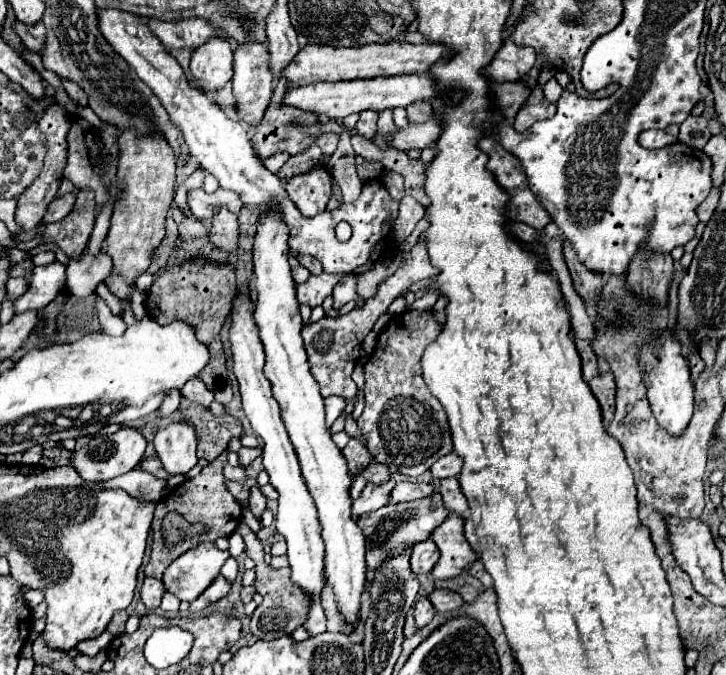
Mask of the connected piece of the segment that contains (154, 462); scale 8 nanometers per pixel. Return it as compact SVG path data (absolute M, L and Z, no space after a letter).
M157 456L143 458L141 464L139 464L139 468L145 470L145 472L149 472L149 474L153 474L153 476L157 476L157 478L169 478L169 474L165 472L165 468L163 468L163 464L161 464L161 460Z

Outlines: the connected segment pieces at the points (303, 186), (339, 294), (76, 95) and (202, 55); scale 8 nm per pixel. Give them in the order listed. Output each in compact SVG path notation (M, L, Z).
M317 166L289 178L287 192L303 216L317 216L325 210L333 194L333 176L325 166Z
M343 274L343 278L339 280L339 284L333 290L333 308L339 310L343 304L351 302L351 300L359 300L357 296L357 274Z
M63 80L63 86L65 86L65 92L69 94L69 98L81 106L87 106L87 94L71 80Z
M211 38L191 56L191 72L203 92L221 90L233 78L233 52L221 38Z

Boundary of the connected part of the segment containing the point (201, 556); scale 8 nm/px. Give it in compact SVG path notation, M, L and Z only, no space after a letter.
M203 542L187 550L165 570L165 590L175 594L179 600L193 602L221 574L221 566L227 558L229 552L219 550L213 542Z

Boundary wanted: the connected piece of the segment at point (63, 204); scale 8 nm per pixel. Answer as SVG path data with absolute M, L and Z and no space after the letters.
M65 194L65 196L61 196L61 198L55 198L55 200L49 204L43 222L47 224L47 222L59 222L59 220L63 220L63 218L71 212L73 206L75 206L75 194Z

